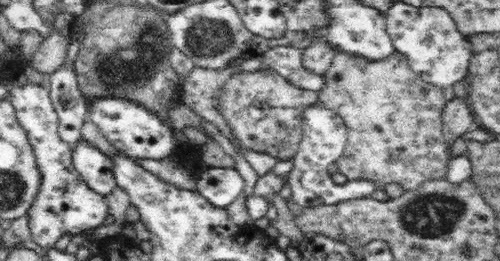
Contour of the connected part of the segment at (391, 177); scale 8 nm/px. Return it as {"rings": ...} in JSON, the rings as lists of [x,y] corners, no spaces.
{"rings":[[[337,50],[325,76],[329,80],[328,86],[318,94],[322,105],[344,119],[347,126],[347,145],[337,163],[339,172],[349,181],[398,183],[407,191],[417,189],[424,182],[447,177],[451,156],[444,143],[442,126],[442,111],[447,101],[440,87],[415,75],[406,57],[397,54],[391,59],[371,62],[360,54]]]}

